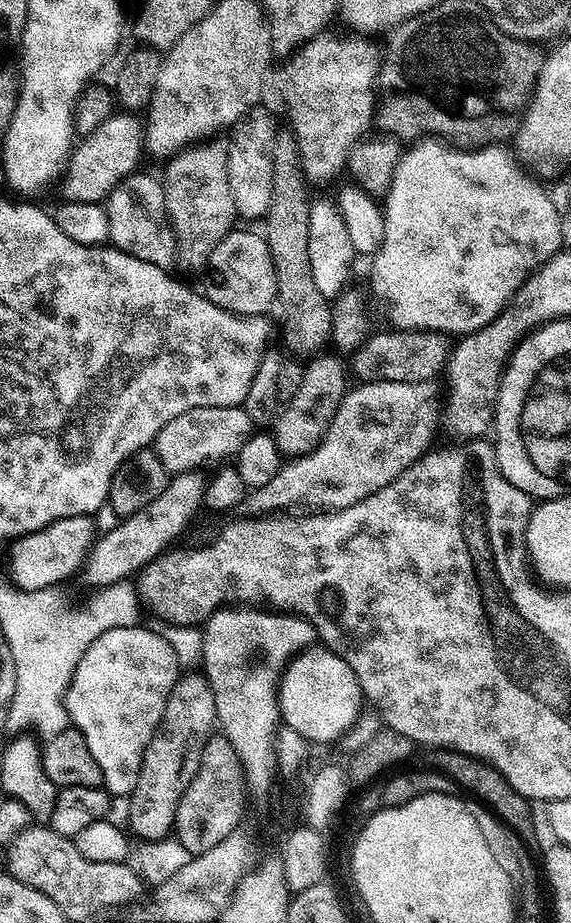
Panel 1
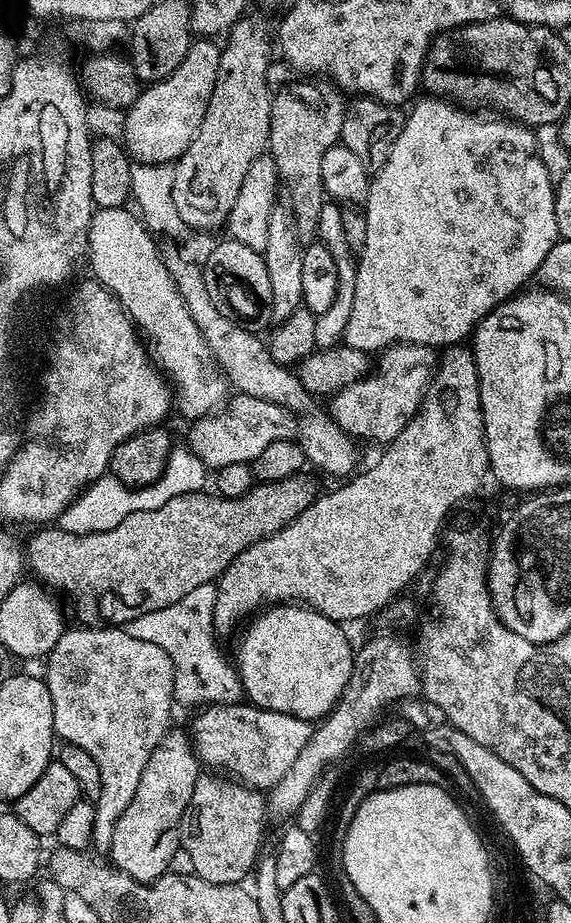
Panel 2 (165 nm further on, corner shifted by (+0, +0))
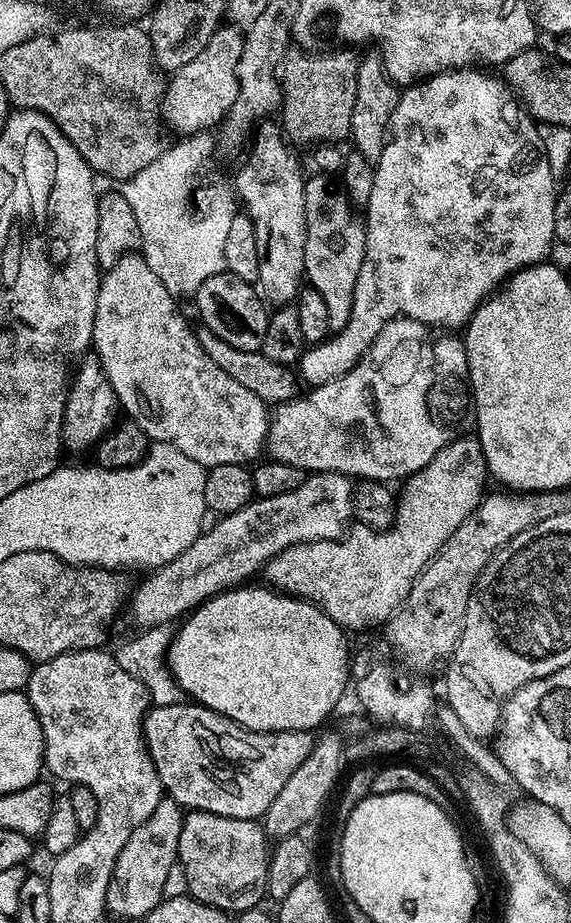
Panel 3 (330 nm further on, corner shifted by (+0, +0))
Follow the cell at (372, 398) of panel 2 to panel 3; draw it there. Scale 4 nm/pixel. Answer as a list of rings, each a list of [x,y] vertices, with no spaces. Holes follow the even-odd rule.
[[[397,318],[388,321],[384,329],[376,336],[371,348],[364,353],[364,356],[347,369],[339,378],[333,378],[319,386],[311,389],[308,400],[295,398],[281,403],[270,416],[270,436],[282,443],[288,444],[292,452],[305,452],[308,455],[308,464],[306,468],[309,473],[315,474],[353,474],[366,476],[370,480],[388,480],[395,472],[404,471],[404,474],[419,472],[421,468],[431,462],[438,453],[453,439],[452,431],[456,428],[456,423],[460,420],[460,415],[464,412],[464,407],[470,404],[470,388],[468,385],[468,359],[464,353],[463,339],[456,340],[452,334],[433,334],[425,325],[418,323],[416,320],[407,318]]]

